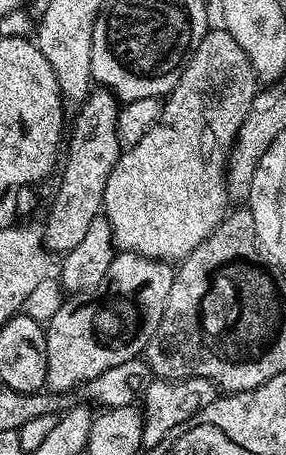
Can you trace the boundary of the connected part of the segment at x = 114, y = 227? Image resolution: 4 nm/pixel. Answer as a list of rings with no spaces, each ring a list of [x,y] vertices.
[[[208,28],[203,36],[195,42],[183,68],[179,70],[177,83],[173,86],[170,93],[166,94],[165,100],[161,105],[158,121],[147,130],[147,134],[145,134],[136,145],[132,145],[126,151],[120,152],[119,162],[115,164],[105,183],[101,213],[102,216],[107,218],[107,222],[111,228],[111,239],[115,242],[116,250],[124,253],[140,253],[142,257],[150,257],[152,261],[176,263],[175,261],[181,260],[182,257],[183,260],[190,258],[194,249],[198,247],[206,237],[210,237],[211,232],[221,224],[229,209],[229,206],[227,206],[229,194],[225,182],[227,158],[231,151],[231,144],[235,141],[237,131],[241,127],[241,123],[245,119],[245,115],[253,103],[256,92],[257,78],[255,72],[249,63],[249,59],[245,55],[245,51],[241,51],[241,47],[237,47],[237,39],[233,39],[233,35],[229,35],[229,31],[225,28]]]

